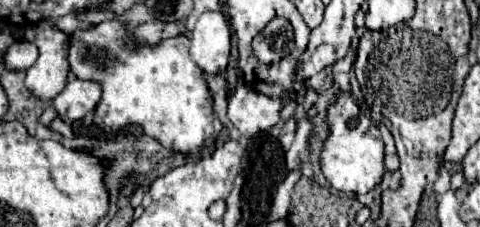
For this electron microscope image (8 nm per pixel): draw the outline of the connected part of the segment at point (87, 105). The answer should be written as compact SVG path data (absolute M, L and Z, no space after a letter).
M70 78L64 92L60 92L52 100L52 106L56 108L60 120L74 122L92 112L96 108L96 102L100 102L100 86L96 82Z

